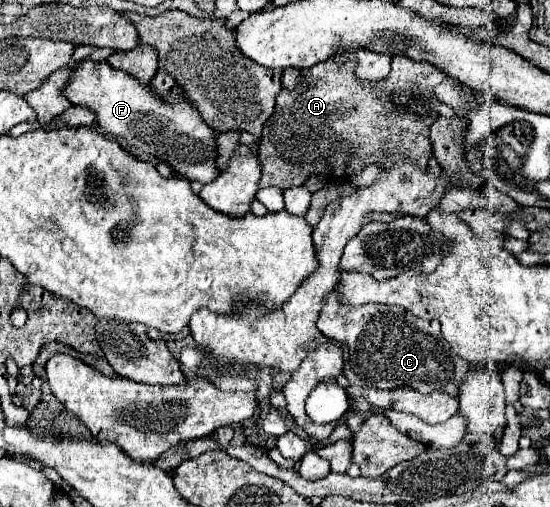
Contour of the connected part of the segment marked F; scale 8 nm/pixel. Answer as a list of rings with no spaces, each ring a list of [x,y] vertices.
[[[90,60],[78,64],[70,82],[66,84],[64,96],[74,106],[84,106],[94,112],[96,126],[102,134],[124,138],[130,146],[136,146],[142,154],[150,154],[150,156],[156,156],[160,162],[166,162],[180,176],[208,184],[220,174],[220,170],[216,168],[218,148],[216,148],[214,132],[208,128],[208,124],[202,120],[202,114],[190,100],[176,100],[176,102],[168,104],[164,100],[158,100],[158,96],[154,96],[154,92],[150,92],[150,86],[142,84],[138,78],[112,68],[108,62],[90,62]]]

